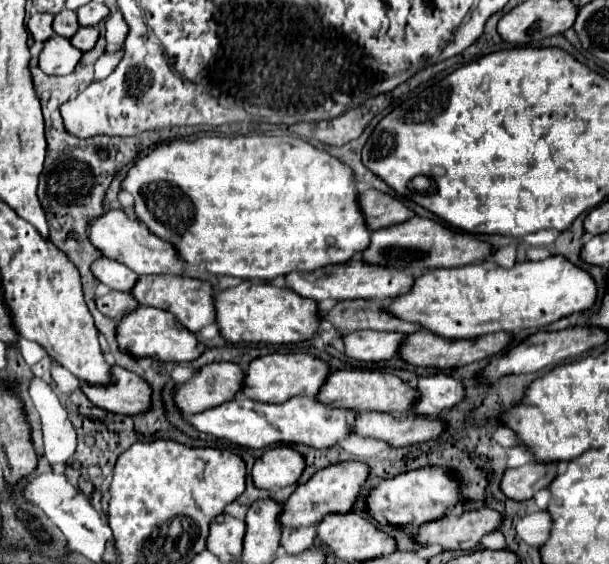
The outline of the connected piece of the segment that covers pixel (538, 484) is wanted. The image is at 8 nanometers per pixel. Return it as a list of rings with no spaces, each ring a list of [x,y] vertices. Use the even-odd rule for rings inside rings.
[[[530,462],[520,468],[510,468],[500,480],[500,490],[508,500],[526,502],[556,478],[556,466],[558,464],[548,464],[548,468],[542,468]]]

